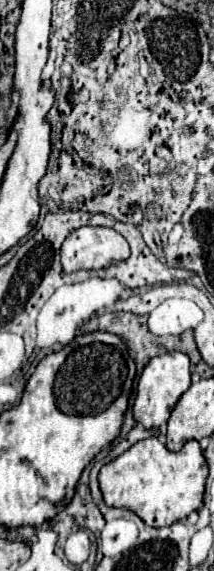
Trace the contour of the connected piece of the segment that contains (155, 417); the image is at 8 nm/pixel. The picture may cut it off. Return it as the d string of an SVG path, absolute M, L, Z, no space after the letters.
M173 351L173 353L151 359L151 363L147 363L137 383L137 395L133 405L135 421L147 429L157 429L159 425L167 423L173 407L177 405L179 397L189 389L189 385L191 385L191 371L189 371L187 355L183 355L181 351Z

